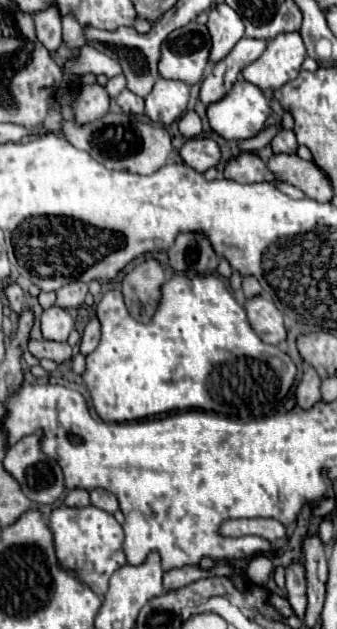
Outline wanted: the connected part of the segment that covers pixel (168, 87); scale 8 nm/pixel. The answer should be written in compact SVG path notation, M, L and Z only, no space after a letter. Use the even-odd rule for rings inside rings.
M159 79L151 93L145 97L145 115L153 123L171 125L185 113L187 101L189 101L187 83Z

